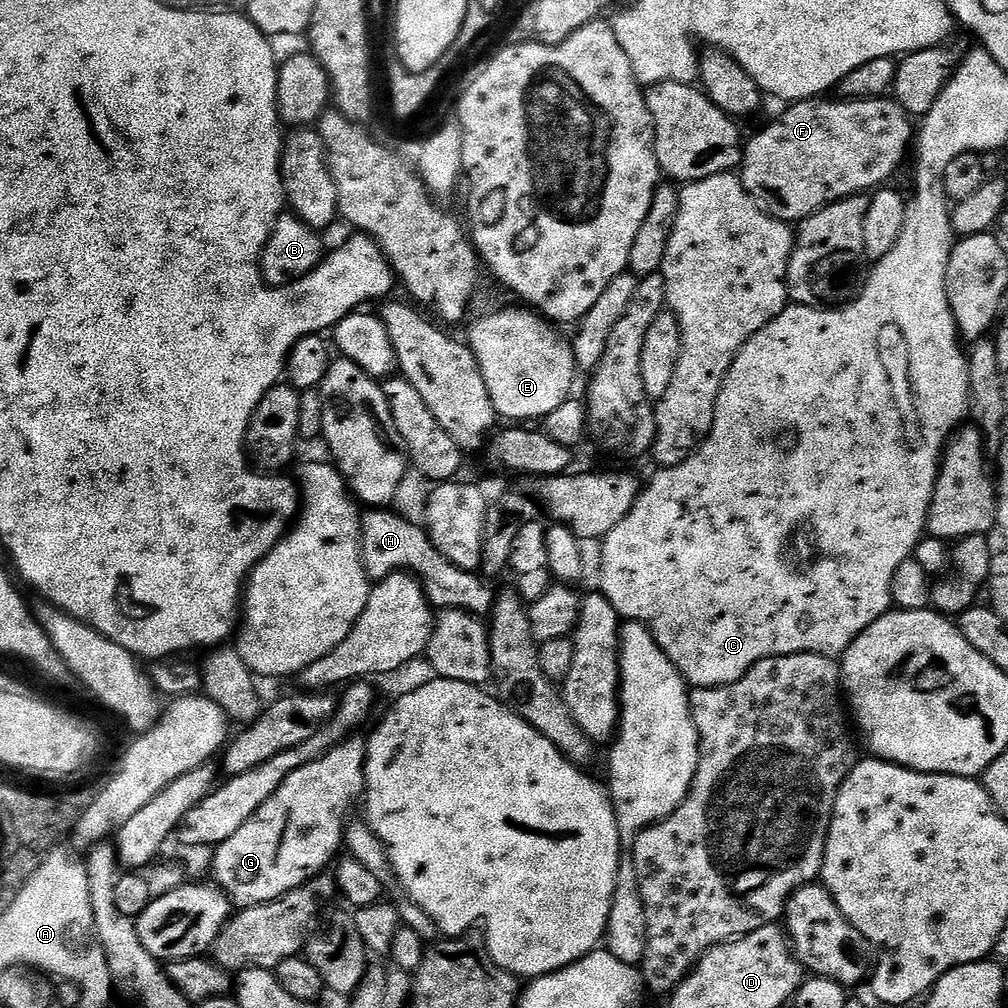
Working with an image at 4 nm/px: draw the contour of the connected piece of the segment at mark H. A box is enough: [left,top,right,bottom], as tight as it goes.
[360,510,497,618]

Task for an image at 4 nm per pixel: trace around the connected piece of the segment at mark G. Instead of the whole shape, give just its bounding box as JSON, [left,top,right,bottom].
[212,734,368,909]

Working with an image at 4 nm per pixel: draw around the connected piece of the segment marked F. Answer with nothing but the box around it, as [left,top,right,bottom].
[738,98,914,222]

